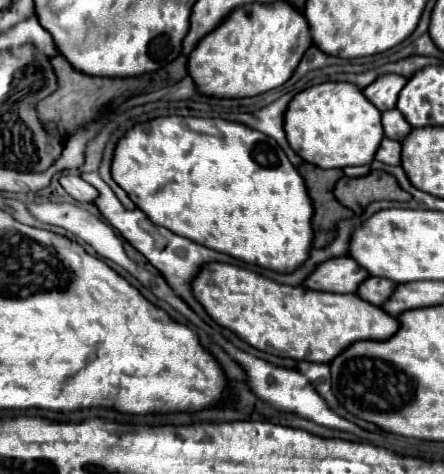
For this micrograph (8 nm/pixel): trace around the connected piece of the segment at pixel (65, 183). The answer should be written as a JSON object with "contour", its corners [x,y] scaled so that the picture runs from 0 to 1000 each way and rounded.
{"contour":[[[140,367],[135,388],[176,426],[212,426],[212,418],[221,414],[221,401],[171,367]]]}

